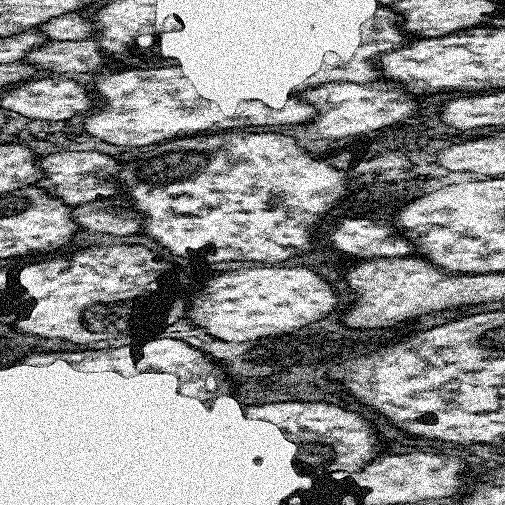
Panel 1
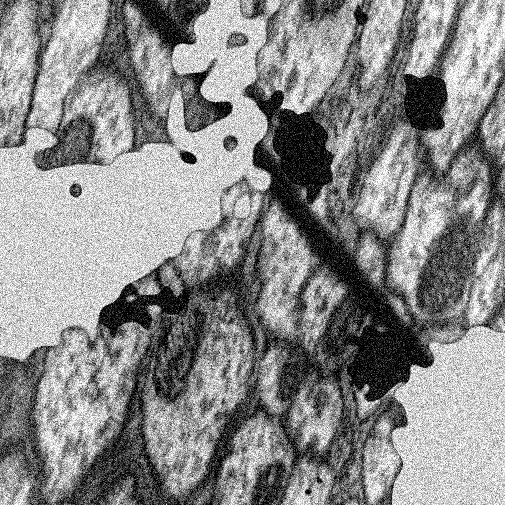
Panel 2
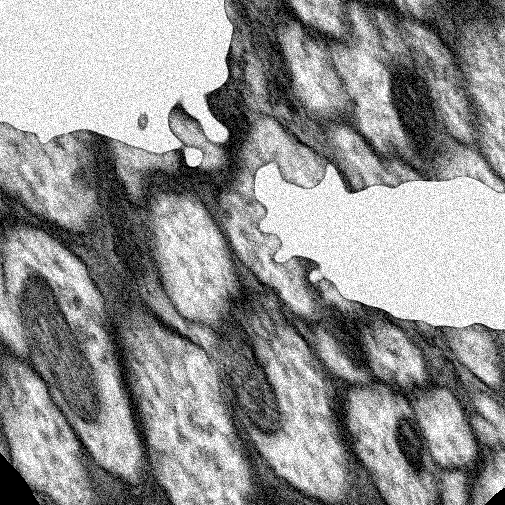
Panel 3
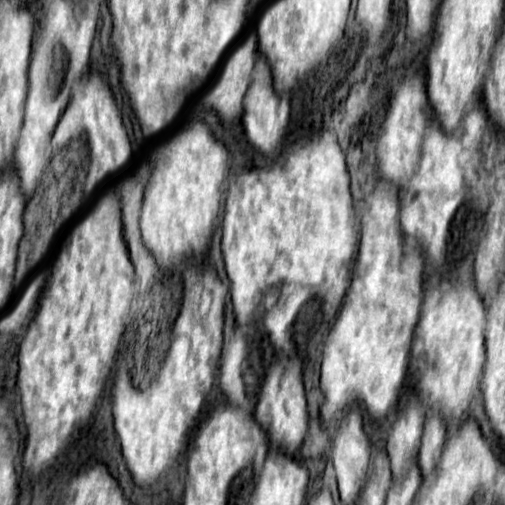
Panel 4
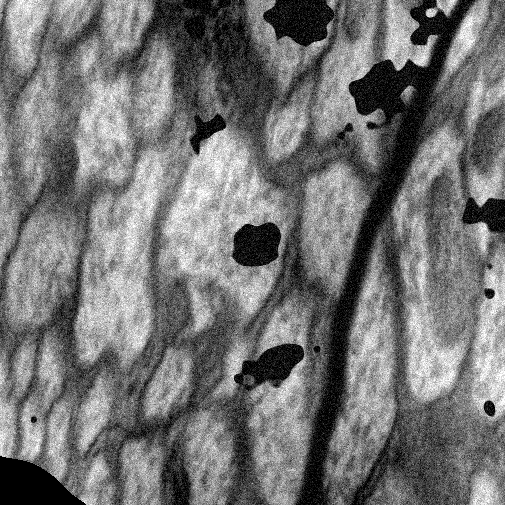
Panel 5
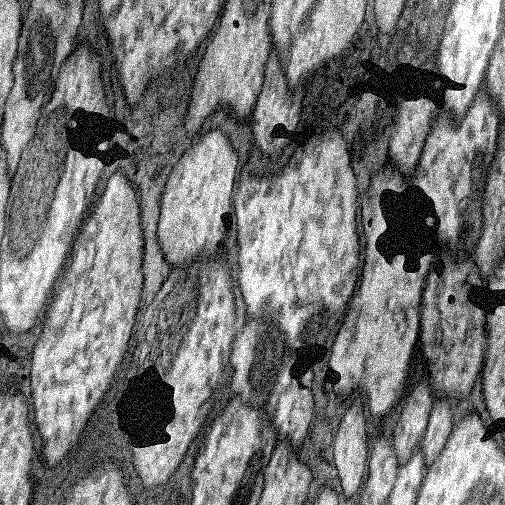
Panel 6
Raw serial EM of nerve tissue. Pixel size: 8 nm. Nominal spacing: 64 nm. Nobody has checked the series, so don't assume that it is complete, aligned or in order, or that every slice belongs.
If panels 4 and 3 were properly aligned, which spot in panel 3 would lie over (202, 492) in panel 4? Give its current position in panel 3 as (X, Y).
(382, 468)

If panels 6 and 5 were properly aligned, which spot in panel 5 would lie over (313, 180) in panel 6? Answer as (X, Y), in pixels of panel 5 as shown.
(234, 168)

